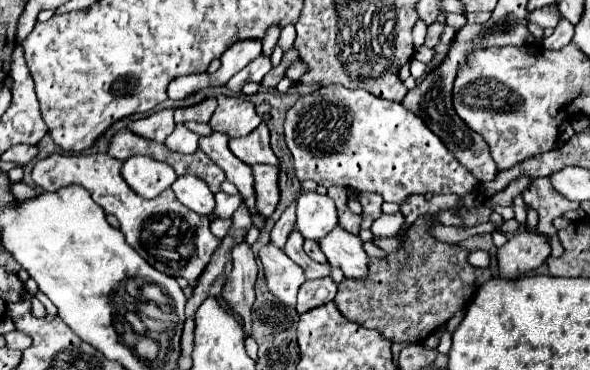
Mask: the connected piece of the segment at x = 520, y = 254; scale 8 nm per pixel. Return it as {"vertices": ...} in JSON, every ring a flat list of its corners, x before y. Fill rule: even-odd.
{"vertices":[[519,231,503,247,497,249,499,277,521,279,525,273,541,267,549,253,551,247,547,243,547,237]]}

